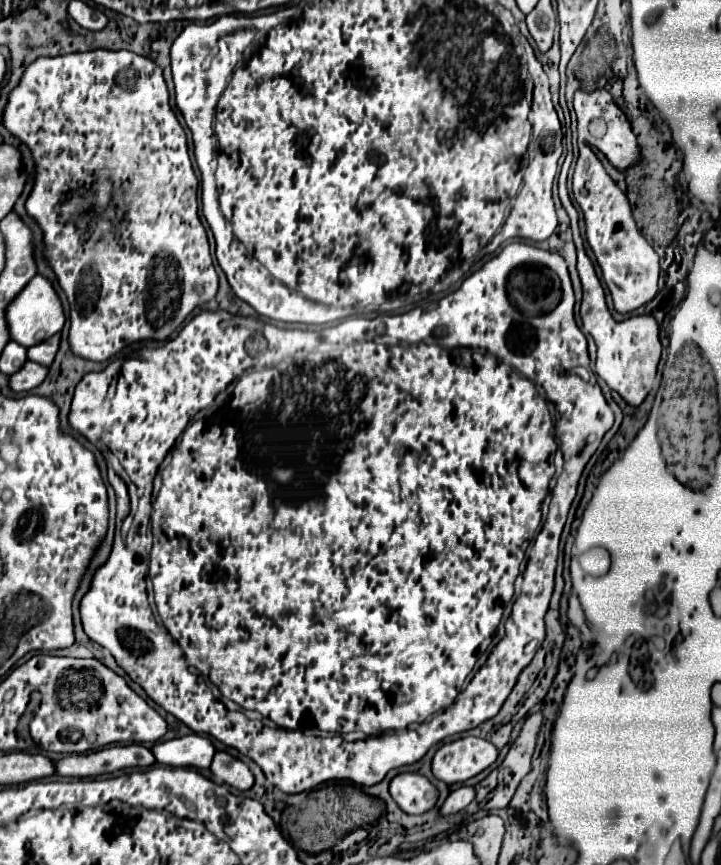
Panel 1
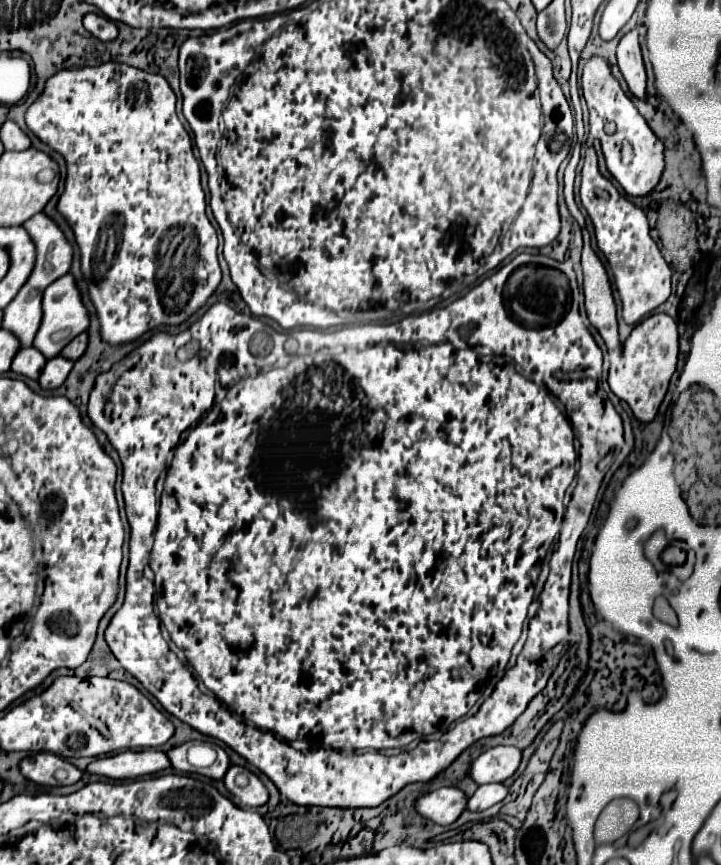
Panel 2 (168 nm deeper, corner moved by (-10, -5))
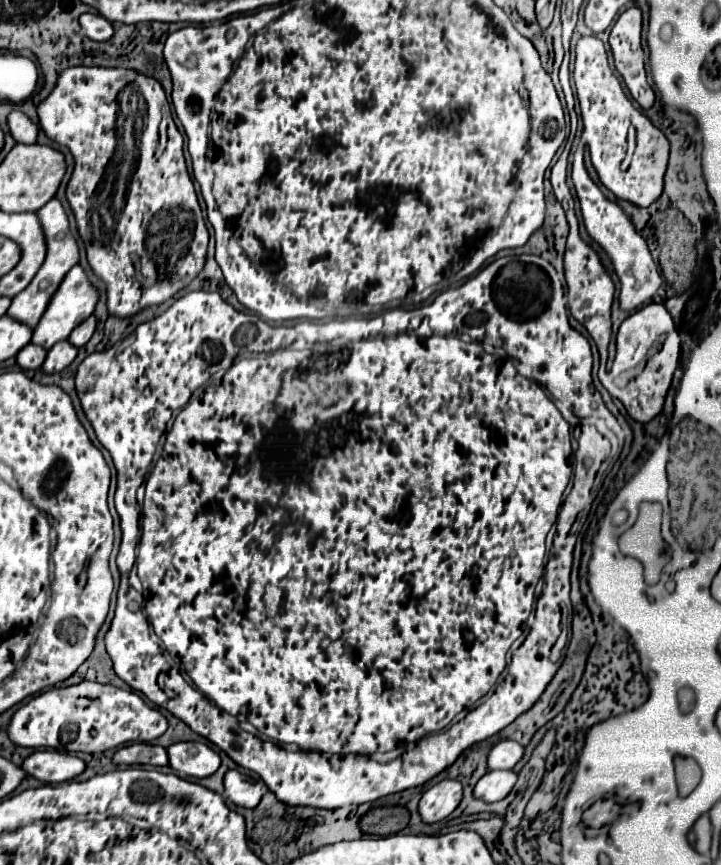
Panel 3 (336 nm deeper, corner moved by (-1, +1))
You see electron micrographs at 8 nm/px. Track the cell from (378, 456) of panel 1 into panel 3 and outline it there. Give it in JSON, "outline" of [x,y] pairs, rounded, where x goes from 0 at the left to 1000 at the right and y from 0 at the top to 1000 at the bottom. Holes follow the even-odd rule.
{"outline":[[[718,295],[718,297],[696,297],[696,299],[688,299],[688,302],[682,302],[682,304],[680,304],[680,306],[677,306],[677,309],[671,309],[671,311],[669,311],[669,313],[666,313],[666,316],[663,316],[663,318],[657,318],[657,320],[652,320],[652,323],[649,323],[649,325],[646,325],[646,327],[644,327],[644,329],[641,329],[641,332],[632,332],[632,334],[621,334],[621,336],[613,336],[613,339],[610,339],[610,341],[607,341],[607,343],[605,343],[605,346],[602,346],[602,350],[599,350],[599,353],[587,353],[587,354],[584,354],[584,355],[581,355],[581,356],[576,356],[576,357],[573,357],[573,358],[562,358],[562,357],[556,357],[556,356],[549,356],[549,346],[546,346],[546,348],[538,348],[538,350],[533,350],[533,353],[521,353],[521,355],[519,355],[519,362],[513,362],[513,364],[494,364],[494,366],[449,366],[449,369],[399,369],[399,371],[373,371],[373,376],[374,376],[374,377],[376,377],[376,378],[372,378],[372,376],[369,376],[369,373],[366,373],[366,371],[363,371],[363,369],[358,369],[358,366],[355,366],[355,364],[341,364],[341,362],[333,362],[333,360],[327,360],[327,357],[325,357],[325,355],[319,355],[319,353],[316,353],[316,350],[313,350],[313,348],[311,348],[311,346],[308,346],[308,343],[305,343],[305,341],[302,341],[302,339],[286,339],[286,336],[269,336],[269,339],[261,339],[261,341],[255,341],[255,343],[250,343],[250,346],[247,346],[247,348],[241,348],[241,353],[239,353],[239,355],[236,355],[236,357],[233,357],[233,360],[230,360],[230,362],[225,362],[225,364],[222,364],[222,366],[216,366],[216,369],[211,369],[211,371],[202,371],[202,373],[197,373],[197,376],[191,376],[191,378],[189,378],[189,383],[186,383],[186,387],[183,387],[183,397],[180,397],[180,399],[178,399],[178,401],[175,401],[175,403],[172,403],[172,406],[169,406],[169,408],[166,408],[166,410],[161,410],[161,413],[158,413],[158,415],[147,415],[147,413],[144,413],[144,410],[133,410],[133,413],[119,413],[119,415],[117,415],[117,417],[114,417],[114,420],[111,420],[111,424],[108,424],[108,429],[105,429],[105,452],[108,452],[108,459],[111,459],[111,466],[114,466],[114,473],[117,473],[117,477],[119,477],[119,482],[122,482],[122,487],[125,487],[125,489],[128,489],[128,494],[130,494],[130,498],[133,498],[133,505],[136,505],[136,510],[139,510],[139,512],[141,512],[141,514],[144,514],[144,517],[147,517],[147,519],[150,519],[150,521],[153,521],[153,526],[155,526],[155,532],[157,532],[157,535],[158,535],[158,540],[161,540],[161,545],[162,545],[162,556],[164,556],[164,561],[161,561],[161,569],[160,569],[160,572],[158,572],[158,579],[160,579],[160,586],[161,586],[161,591],[162,591],[162,592],[164,592],[164,595],[165,595],[165,597],[166,597],[166,609],[169,609],[169,630],[166,630],[166,639],[164,639],[164,658],[166,658],[166,662],[169,662],[169,672],[166,672],[166,681],[164,681],[164,699],[161,699],[161,711],[158,711],[158,716],[155,716],[155,720],[153,720],[153,727],[150,727],[150,732],[147,732],[147,736],[144,736],[144,743],[147,743],[147,753],[150,753],[150,757],[153,757],[153,762],[155,762],[155,766],[158,766],[158,776],[161,776],[161,780],[164,780],[164,783],[166,783],[166,785],[172,785],[172,787],[175,787],[175,790],[178,790],[178,792],[180,792],[180,794],[183,794],[183,797],[189,797],[189,799],[197,799],[197,801],[200,801],[200,803],[202,803],[202,806],[205,806],[205,808],[208,808],[208,810],[211,810],[211,813],[216,813],[216,815],[219,815],[219,817],[230,817],[230,820],[233,820],[233,822],[236,822],[236,824],[239,824],[239,827],[244,827],[244,829],[247,829],[247,831],[252,831],[252,834],[255,834],[255,836],[258,836],[258,838],[261,838],[261,840],[264,840],[264,843],[266,843],[266,845],[269,845],[269,847],[275,847],[275,850],[280,850],[280,852],[286,852],[286,854],[288,854],[288,857],[294,857],[294,859],[297,859],[297,861],[302,861],[302,864],[305,864],[305,866],[308,866],[308,868],[313,868],[313,871],[316,871],[316,875],[319,875],[319,877],[322,877],[322,880],[327,880],[327,882],[330,882],[330,884],[333,884],[333,887],[341,887],[341,889],[347,889],[347,891],[352,891],[352,894],[358,894],[358,896],[361,896],[361,898],[363,898],[363,903],[366,903],[366,905],[369,905],[369,908],[372,908],[372,912],[374,912],[374,914],[377,914],[377,917],[380,917],[380,919],[383,919],[383,921],[386,921],[386,924],[388,924],[388,926],[391,926],[391,928],[399,928],[399,931],[430,931],[430,933],[444,933],[444,935],[466,935],[466,933],[480,933],[480,931],[491,931],[491,926],[505,926],[505,928],[516,928],[516,926],[521,926],[521,924],[527,924],[527,921],[535,921],[535,919],[544,919],[544,917],[552,917],[552,914],[560,914],[560,912],[569,912],[569,910],[580,910],[580,908],[588,908],[588,905],[591,905],[591,903],[596,903],[596,901],[599,901],[599,898],[605,898],[605,896],[607,896],[607,894],[610,894],[610,891],[613,891],[613,889],[619,889],[619,887],[621,887],[621,884],[627,884],[627,880],[632,880],[632,877],[635,877],[635,873],[638,873],[638,871],[641,871],[641,868],[644,868],[644,866],[649,866],[649,864],[652,864],[652,861],[657,861],[657,859],[660,859],[660,857],[666,857],[666,854],[674,854],[674,852],[681,852],[681,851],[682,851],[682,850],[687,850],[687,849],[688,849],[688,847],[691,847],[691,846],[693,846],[693,845],[696,845],[696,843],[699,843],[699,840],[702,840],[702,838],[707,838],[707,836],[710,836],[710,834],[713,834],[713,831],[716,831],[716,829],[718,829],[718,827],[721,827],[721,824],[727,824],[727,822],[730,822],[730,820],[735,820],[735,815],[738,815],[738,813],[743,813],[743,808],[746,808],[746,806],[749,806],[749,803],[752,803],[752,799],[755,799],[755,797],[757,797],[757,792],[760,792],[760,790],[763,790],[763,785],[766,785],[766,783],[768,783],[768,778],[771,778],[771,773],[774,773],[774,769],[771,769],[771,766],[766,766],[766,764],[763,764],[763,762],[760,762],[760,757],[763,757],[763,753],[764,753],[764,750],[766,750],[766,748],[767,748],[767,746],[768,746],[768,743],[770,743],[770,742],[771,742],[771,740],[773,740],[773,738],[774,738],[774,735],[775,735],[775,734],[777,734],[777,732],[778,732],[778,704],[777,704],[777,701],[775,701],[775,699],[774,699],[774,697],[777,697],[777,696],[781,696],[781,694],[782,694],[782,696],[784,696],[784,694],[785,694],[785,695],[786,695],[786,694],[791,694],[791,682],[792,682],[792,674],[791,674],[791,664],[792,664],[792,658],[793,658],[793,649],[795,649],[795,636],[796,636],[796,632],[798,632],[798,629],[799,629],[799,625],[800,625],[800,618],[792,618],[792,620],[791,620],[791,618],[789,618],[789,617],[788,617],[788,615],[786,615],[786,616],[785,616],[785,613],[786,613],[786,614],[788,614],[788,613],[791,613],[791,612],[792,612],[792,609],[793,609],[793,606],[795,606],[795,605],[796,605],[796,603],[798,603],[798,601],[799,601],[799,598],[800,598],[800,597],[802,597],[802,594],[803,594],[803,593],[804,593],[804,592],[806,592],[806,591],[816,591],[816,588],[817,588],[817,587],[818,587],[818,584],[820,584],[820,582],[821,582],[821,579],[822,579],[822,577],[824,577],[824,556],[827,556],[827,549],[829,549],[829,542],[832,542],[832,535],[835,535],[835,533],[838,533],[838,531],[840,531],[840,526],[846,526],[846,519],[849,519],[849,512],[846,512],[846,503],[849,503],[849,501],[854,501],[854,505],[863,505],[863,496],[860,496],[860,491],[857,491],[857,487],[854,487],[854,482],[852,482],[852,480],[849,480],[849,477],[846,477],[846,475],[843,475],[843,473],[840,473],[840,468],[838,468],[838,464],[835,464],[835,459],[832,459],[832,457],[827,457],[827,452],[824,452],[824,450],[821,450],[821,406],[818,406],[818,397],[816,397],[816,392],[813,392],[813,390],[810,390],[810,387],[804,387],[804,385],[802,385],[802,383],[799,383],[799,380],[796,380],[796,378],[791,378],[791,373],[788,373],[788,362],[785,362],[785,343],[782,343],[782,332],[779,332],[779,325],[777,325],[777,323],[774,323],[774,316],[771,316],[771,311],[768,311],[768,306],[766,306],[766,304],[760,304],[760,302],[757,302],[757,299],[752,299],[752,297],[746,297],[746,295]],[[707,304],[718,304],[718,306],[724,306],[724,309],[730,309],[730,311],[743,311],[743,309],[746,309],[746,311],[752,311],[752,313],[755,313],[755,316],[757,316],[757,318],[760,318],[760,325],[755,325],[755,323],[710,323],[710,318],[707,318],[707,320],[705,320],[705,318],[702,318],[702,320],[699,320],[699,323],[705,323],[705,325],[696,325],[696,323],[693,323],[693,316],[696,316],[696,311],[702,311],[702,309],[705,309],[705,306],[707,306]],[[688,323],[691,323],[691,325],[688,325]],[[743,325],[746,325],[746,327],[743,327]],[[752,362],[755,362],[755,366],[749,366],[749,364],[752,364]],[[588,366],[594,366],[594,371],[596,371],[596,380],[599,380],[599,387],[596,387],[596,390],[591,390],[591,392],[585,392],[585,390],[580,390],[580,387],[574,387],[574,385],[569,385],[569,382],[571,382],[571,383],[574,383],[574,382],[577,382],[577,380],[580,380],[580,378],[583,378],[583,373],[585,373],[585,369],[588,369]],[[738,366],[749,366],[749,371],[743,371],[743,369],[738,369]],[[710,371],[716,371],[716,373],[721,373],[721,371],[727,371],[727,373],[721,373],[721,376],[710,376]],[[559,384],[560,384],[560,387],[546,387],[546,386],[553,386],[553,385],[559,385]],[[541,387],[546,387],[546,390],[535,390],[535,388],[541,388]],[[627,387],[630,387],[630,390],[627,390]],[[641,387],[649,387],[649,390],[652,390],[652,392],[655,392],[655,394],[652,394],[652,392],[649,392],[649,394],[644,394],[644,392],[641,392]],[[660,394],[663,394],[663,397],[660,397]],[[669,397],[682,397],[682,401],[688,401],[688,403],[696,403],[696,406],[699,406],[699,408],[702,408],[702,410],[705,410],[705,413],[707,413],[707,415],[710,415],[710,417],[705,417],[705,413],[688,413],[688,410],[685,410],[685,408],[677,408],[677,406],[674,406],[674,403],[671,403],[671,399],[669,399]],[[397,401],[399,401],[399,403],[397,403]],[[427,403],[430,403],[430,408],[433,408],[433,415],[436,415],[436,413],[438,413],[438,415],[441,415],[441,420],[436,420],[436,422],[438,422],[438,424],[436,424],[436,427],[433,427],[433,429],[436,429],[436,431],[433,431],[433,434],[430,434],[430,431],[422,431],[422,408],[424,408],[424,406],[427,406]],[[713,417],[721,417],[721,420],[727,420],[727,422],[735,422],[735,424],[738,424],[738,438],[741,438],[741,440],[738,440],[738,438],[730,438],[730,436],[724,436],[724,434],[721,434],[721,431],[718,431],[718,429],[716,429],[716,424],[713,424]],[[313,420],[316,420],[316,424],[313,424]],[[305,427],[313,427],[313,429],[305,429]],[[444,431],[449,431],[449,434],[444,434]],[[283,440],[286,440],[286,443],[283,443]],[[746,443],[749,443],[749,445],[752,445],[752,447],[757,447],[757,450],[760,450],[760,454],[763,454],[763,459],[766,459],[766,461],[763,461],[763,459],[760,459],[760,457],[757,457],[757,452],[755,452],[755,450],[752,450],[752,447],[749,447],[749,445],[746,445]],[[277,445],[280,445],[280,447],[277,447]],[[276,447],[277,447],[277,450],[275,450],[275,452],[272,452],[272,454],[269,454],[269,457],[266,457],[266,455],[268,455],[268,453],[269,453],[269,452],[270,452],[270,451],[272,451],[272,450],[273,450],[273,449],[276,449]],[[265,458],[266,458],[266,464],[261,464],[261,461],[264,461],[264,459],[265,459]],[[766,464],[771,464],[771,468],[768,468],[768,466],[766,466]],[[259,466],[261,466],[261,468],[258,468],[258,467],[259,467]],[[254,471],[258,471],[258,473],[252,473],[252,475],[250,475],[250,480],[244,480],[244,484],[241,484],[241,494],[239,494],[239,496],[236,496],[236,501],[233,501],[233,503],[232,503],[232,497],[230,497],[230,489],[233,489],[233,487],[236,487],[236,482],[239,482],[239,480],[241,480],[241,475],[244,475],[244,473],[251,473],[251,472],[254,472]],[[272,471],[275,471],[275,475],[272,475]],[[771,471],[774,471],[774,473],[777,473],[777,475],[791,475],[791,477],[796,477],[796,480],[799,480],[799,484],[802,484],[802,489],[799,489],[799,491],[796,491],[796,508],[799,508],[799,510],[802,510],[802,521],[799,521],[799,542],[796,542],[796,563],[793,563],[793,565],[792,565],[792,568],[791,568],[791,570],[789,570],[789,571],[788,571],[788,575],[785,575],[785,577],[782,577],[782,582],[779,582],[779,570],[782,570],[782,568],[784,568],[784,565],[785,565],[785,563],[786,563],[786,561],[788,561],[788,556],[791,556],[791,553],[792,553],[792,549],[793,549],[793,545],[795,545],[795,527],[796,527],[796,525],[795,525],[795,519],[793,519],[793,514],[792,514],[792,498],[791,498],[791,491],[788,491],[788,487],[785,487],[785,484],[782,484],[782,482],[779,482],[779,480],[777,480],[777,475],[774,475],[774,473],[771,473]],[[447,496],[449,496],[449,498],[447,498]],[[229,505],[230,505],[230,510],[227,510],[227,517],[225,517],[225,519],[227,519],[227,521],[225,521],[225,526],[222,526],[222,531],[219,531],[219,533],[216,533],[216,535],[214,535],[214,540],[211,540],[211,545],[208,545],[208,551],[205,551],[205,556],[202,556],[202,575],[200,575],[200,616],[197,616],[197,623],[194,623],[194,630],[191,630],[191,609],[194,609],[194,602],[191,602],[191,600],[194,600],[194,588],[186,588],[186,586],[187,586],[187,585],[186,585],[186,584],[190,584],[190,583],[191,583],[191,582],[190,582],[190,575],[189,575],[189,569],[190,569],[190,565],[191,565],[191,563],[194,563],[194,558],[197,558],[197,556],[200,556],[200,551],[202,551],[202,547],[205,547],[205,542],[208,542],[208,535],[211,535],[211,531],[214,531],[214,524],[216,524],[216,517],[219,517],[219,512],[222,512],[222,511],[223,511],[223,510],[225,510],[225,508],[227,508],[227,506],[229,506]],[[280,524],[283,524],[283,531],[280,531]],[[288,542],[291,542],[291,547],[288,547]],[[280,551],[286,551],[286,554],[280,554]],[[272,558],[275,558],[275,561],[272,561]],[[677,568],[680,568],[680,572],[677,572]],[[277,575],[280,575],[280,577],[277,577]],[[777,582],[779,582],[779,584],[778,584],[778,588],[777,588],[777,592],[775,592],[775,594],[774,594],[774,597],[773,597],[773,601],[771,601],[771,593],[774,593],[774,586],[777,586]],[[183,583],[184,583],[184,585],[183,585]],[[768,602],[771,602],[771,606],[773,606],[773,607],[771,607],[771,613],[775,613],[775,614],[773,614],[773,615],[771,615],[771,616],[774,616],[774,617],[775,617],[775,620],[771,620],[771,621],[768,621],[768,625],[767,625],[767,630],[766,630],[766,632],[764,632],[764,635],[763,635],[763,637],[761,637],[761,640],[760,640],[760,644],[759,644],[759,650],[757,650],[757,653],[756,653],[756,655],[755,655],[755,623],[757,623],[757,616],[760,616],[760,614],[763,614],[763,609],[766,609],[766,607],[768,607]],[[189,630],[191,630],[191,646],[189,646]],[[777,636],[778,636],[778,642],[777,642]],[[186,649],[189,649],[189,655],[191,655],[191,667],[194,667],[194,672],[197,672],[197,679],[200,679],[200,695],[202,695],[202,699],[200,699],[200,702],[202,702],[202,709],[205,709],[205,716],[208,716],[208,718],[211,718],[211,725],[214,725],[214,729],[216,729],[216,734],[219,734],[219,736],[222,736],[222,739],[225,739],[225,743],[227,743],[227,748],[230,748],[230,753],[233,753],[233,755],[236,755],[236,757],[239,757],[239,762],[241,762],[241,764],[244,764],[244,769],[247,769],[247,773],[250,773],[250,778],[252,778],[252,780],[258,780],[258,783],[261,783],[261,785],[264,785],[264,787],[266,787],[266,792],[269,792],[269,794],[272,794],[272,797],[269,797],[269,794],[264,794],[264,790],[261,790],[261,787],[258,787],[258,785],[255,785],[255,783],[252,783],[252,780],[250,780],[250,778],[247,778],[247,776],[236,776],[236,773],[233,773],[233,766],[230,766],[230,764],[227,764],[227,757],[225,757],[225,750],[222,750],[222,746],[219,746],[219,743],[214,743],[214,741],[211,741],[211,739],[208,739],[208,732],[205,732],[205,725],[208,725],[208,723],[205,723],[205,716],[202,716],[202,711],[200,711],[200,709],[197,709],[197,704],[194,704],[194,688],[191,688],[191,683],[189,683],[189,681],[183,681],[183,679],[180,679],[180,674],[178,674],[178,660],[180,660],[180,655],[183,655],[183,653],[186,653]],[[752,655],[755,655],[755,659],[753,659],[753,667],[755,667],[755,677],[753,677],[753,683],[752,683],[752,686],[750,686],[750,688],[749,688],[749,690],[748,690],[748,692],[746,692],[746,694],[745,694],[745,697],[743,697],[743,704],[742,704],[742,711],[741,711],[741,720],[739,720],[739,723],[738,723],[738,724],[736,724],[736,725],[735,725],[735,729],[734,729],[734,732],[732,732],[732,734],[731,734],[731,735],[730,735],[730,738],[728,738],[728,740],[727,740],[727,742],[725,742],[725,743],[724,743],[724,746],[723,746],[723,747],[721,747],[721,748],[720,748],[720,749],[718,749],[718,750],[717,750],[717,751],[714,751],[714,753],[713,753],[713,754],[712,754],[712,757],[710,757],[710,762],[709,762],[709,766],[707,766],[707,776],[705,776],[705,780],[702,780],[702,783],[699,783],[699,787],[696,787],[696,790],[693,790],[693,792],[691,792],[691,794],[688,794],[688,799],[685,799],[685,801],[682,801],[682,803],[680,803],[680,806],[677,806],[677,808],[674,808],[674,810],[671,810],[671,813],[669,813],[669,815],[663,815],[663,817],[660,817],[660,820],[655,820],[655,822],[649,822],[649,824],[646,824],[646,829],[644,829],[644,831],[641,831],[641,834],[635,834],[635,836],[632,836],[632,838],[624,838],[624,834],[627,834],[627,831],[630,831],[630,829],[632,829],[632,827],[635,827],[635,824],[638,824],[638,822],[641,822],[641,820],[652,820],[652,817],[655,817],[655,815],[657,815],[657,813],[660,813],[660,810],[663,810],[663,808],[669,808],[669,806],[671,806],[671,803],[674,803],[674,801],[677,801],[677,799],[680,799],[680,797],[682,797],[682,792],[685,792],[685,790],[688,790],[688,785],[691,785],[691,780],[693,780],[693,778],[696,778],[696,773],[699,773],[699,771],[702,771],[702,753],[705,753],[705,750],[707,750],[707,746],[710,746],[710,741],[713,741],[713,739],[716,739],[716,736],[721,736],[721,734],[724,734],[724,729],[727,729],[727,723],[730,723],[730,716],[732,716],[732,711],[735,711],[735,706],[738,706],[738,699],[741,699],[741,679],[743,679],[743,674],[746,674],[746,669],[749,669],[749,665],[752,665]],[[569,676],[571,676],[571,681],[566,681],[566,679],[569,679]],[[327,718],[330,718],[330,720],[327,720]],[[724,757],[727,757],[727,762],[724,762]],[[222,778],[233,778],[233,780],[236,780],[236,783],[233,783],[233,787],[230,787],[230,792],[227,792],[227,797],[225,797],[225,794],[222,794],[222,792],[219,792],[219,780],[222,780]],[[275,797],[277,797],[277,799],[275,799]],[[233,801],[241,801],[241,803],[239,803],[239,806],[233,806]],[[283,803],[286,803],[286,806],[283,806]],[[288,808],[291,808],[291,810],[294,810],[294,813],[297,813],[297,815],[294,815],[294,813],[291,813],[291,810],[288,810]],[[300,815],[302,815],[302,817],[305,817],[305,820],[311,820],[311,822],[313,822],[313,824],[305,824],[305,820],[300,820]],[[319,824],[322,824],[322,827],[323,827],[323,828],[327,828],[327,829],[329,829],[329,830],[330,830],[330,831],[331,831],[331,832],[333,832],[333,830],[336,830],[336,834],[347,834],[347,836],[350,836],[350,838],[352,838],[352,839],[354,839],[354,840],[355,840],[355,842],[356,842],[356,843],[358,843],[358,844],[359,844],[359,845],[361,845],[361,847],[366,847],[366,850],[369,850],[369,852],[374,852],[374,854],[377,854],[377,857],[366,857],[366,854],[361,854],[361,852],[358,852],[358,850],[352,850],[352,847],[344,847],[344,845],[338,845],[338,843],[336,843],[336,840],[333,840],[333,836],[330,836],[330,834],[327,834],[327,829],[322,829],[322,827],[319,827]],[[408,827],[411,827],[411,829],[408,829]],[[383,857],[388,857],[388,859],[411,859],[411,861],[413,861],[413,864],[416,864],[416,866],[413,866],[413,868],[397,868],[397,866],[394,866],[394,864],[391,864],[391,861],[386,861],[386,859],[383,859]],[[552,864],[558,864],[558,868],[555,868],[555,871],[552,871],[552,875],[546,875],[546,877],[541,877],[541,880],[535,880],[535,882],[530,882],[530,880],[521,880],[521,877],[516,877],[516,871],[535,871],[535,868],[544,868],[544,866],[552,866]],[[424,866],[430,866],[430,868],[424,868]],[[441,868],[449,868],[449,871],[441,871]],[[474,871],[480,871],[480,873],[474,873]],[[494,871],[499,871],[499,873],[494,873]],[[502,873],[510,873],[510,875],[502,875]]]}

